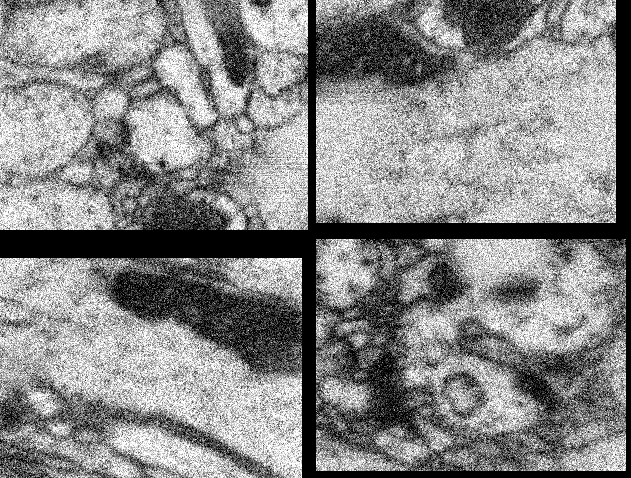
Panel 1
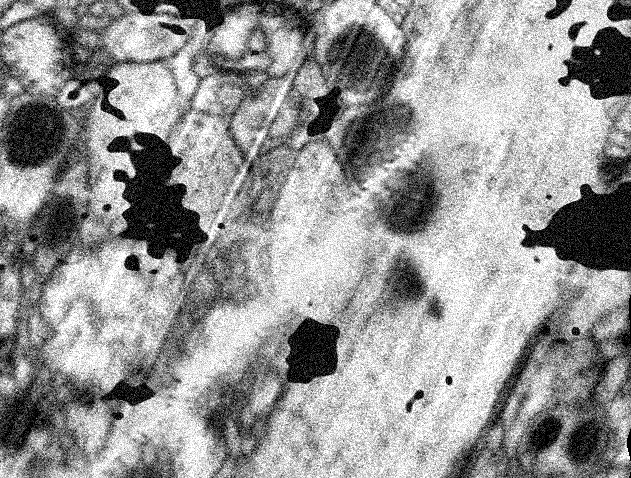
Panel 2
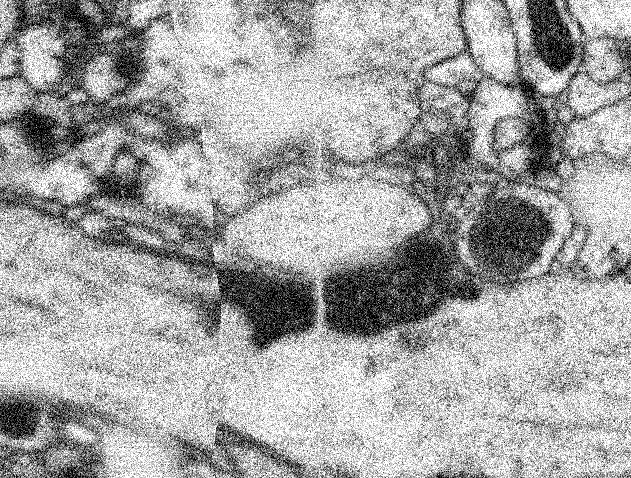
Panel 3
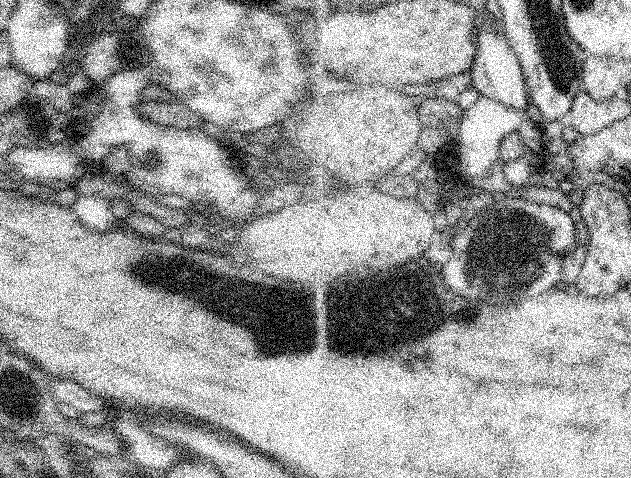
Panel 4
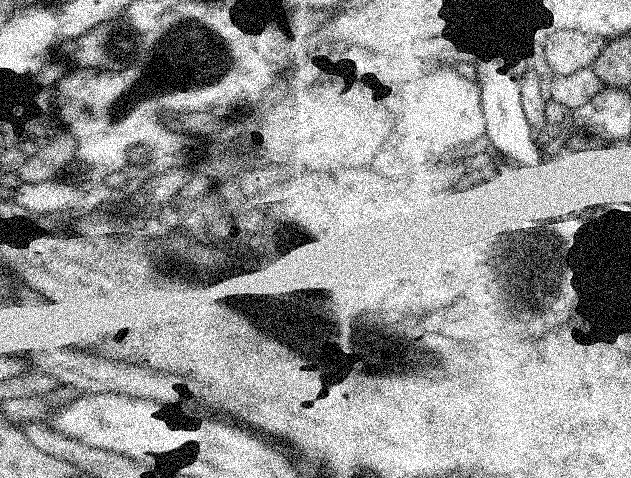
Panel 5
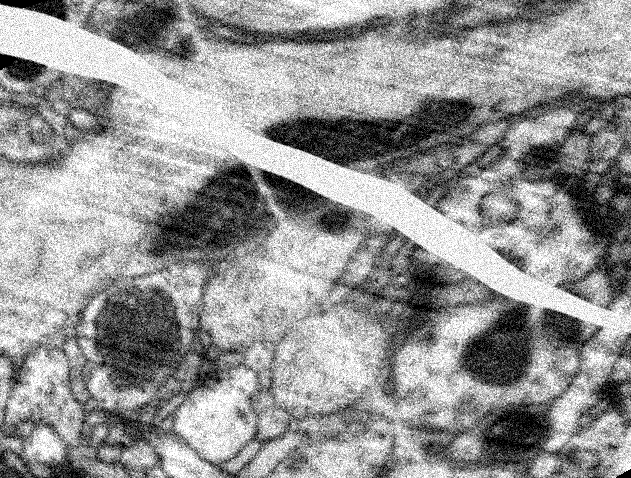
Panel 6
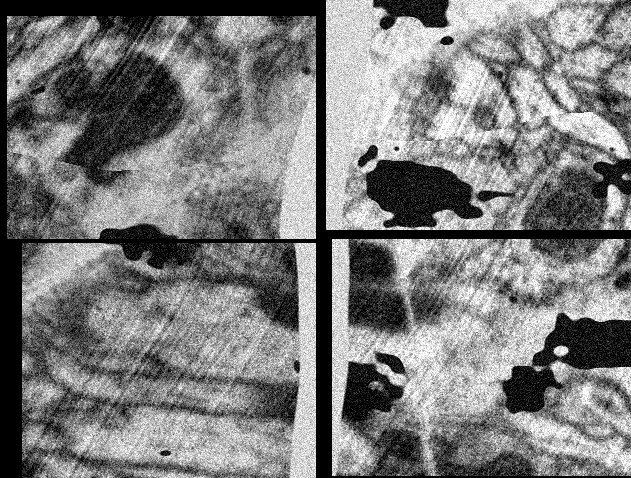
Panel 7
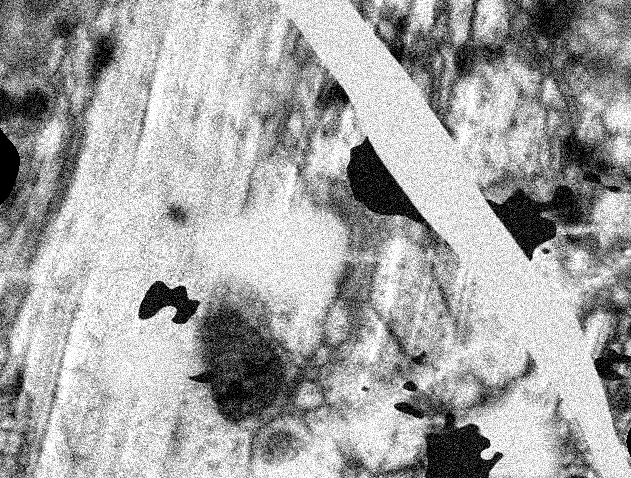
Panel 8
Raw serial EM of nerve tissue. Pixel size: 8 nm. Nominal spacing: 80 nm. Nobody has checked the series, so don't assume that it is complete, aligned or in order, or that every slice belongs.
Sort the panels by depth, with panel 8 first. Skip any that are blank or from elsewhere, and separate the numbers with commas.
8, 2, 3, 4, 1, 6, 5, 7

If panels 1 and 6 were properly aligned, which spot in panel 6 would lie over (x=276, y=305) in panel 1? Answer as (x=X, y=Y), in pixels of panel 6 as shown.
(x=307, y=202)

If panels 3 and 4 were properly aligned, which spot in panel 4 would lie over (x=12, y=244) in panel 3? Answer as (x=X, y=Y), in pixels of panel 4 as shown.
(x=10, y=229)

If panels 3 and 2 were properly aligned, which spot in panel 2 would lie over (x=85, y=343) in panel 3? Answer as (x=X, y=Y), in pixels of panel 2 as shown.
(x=362, y=477)

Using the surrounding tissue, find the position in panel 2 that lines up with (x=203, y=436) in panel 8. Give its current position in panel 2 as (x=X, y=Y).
(x=432, y=98)

